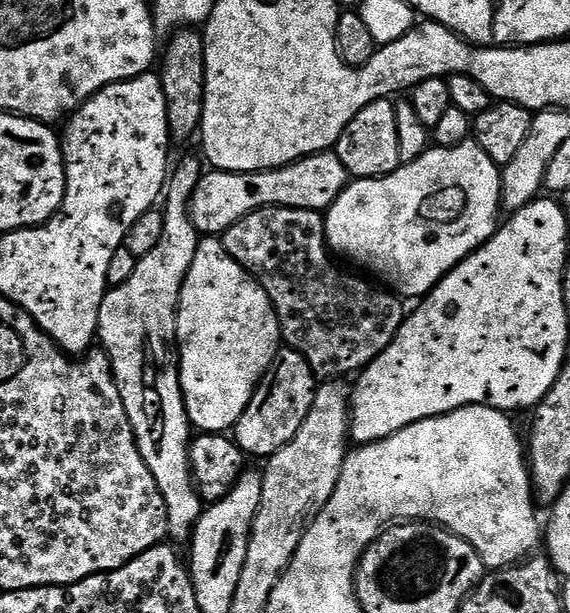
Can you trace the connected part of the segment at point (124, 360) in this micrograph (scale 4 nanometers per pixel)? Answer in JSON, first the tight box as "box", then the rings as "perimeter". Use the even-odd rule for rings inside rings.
{"box":[97,156,203,542],"perimeter":[[[200,156],[197,157],[185,157],[181,162],[178,163],[178,165],[176,162],[176,164],[172,166],[163,194],[163,212],[165,215],[165,218],[163,219],[163,239],[159,239],[159,247],[155,247],[155,251],[151,251],[151,255],[147,255],[146,257],[140,258],[140,260],[138,260],[135,271],[131,275],[131,279],[127,279],[127,283],[123,283],[122,285],[114,285],[108,290],[108,292],[106,292],[103,303],[99,307],[99,323],[97,324],[97,337],[99,338],[99,345],[101,341],[100,348],[105,354],[109,356],[109,362],[113,368],[113,377],[117,381],[119,395],[123,399],[123,407],[127,411],[127,419],[131,419],[131,427],[133,428],[133,434],[137,440],[139,455],[143,455],[143,463],[147,463],[147,471],[151,471],[151,475],[155,475],[155,483],[159,487],[159,491],[165,500],[165,506],[167,507],[167,523],[169,524],[168,536],[170,538],[174,537],[174,539],[172,538],[174,542],[188,542],[190,538],[192,538],[193,529],[197,526],[197,521],[200,519],[203,512],[203,502],[201,500],[201,496],[197,494],[197,488],[193,482],[193,472],[189,466],[191,426],[189,424],[189,416],[187,415],[185,400],[183,399],[183,391],[181,390],[181,370],[179,368],[179,361],[175,356],[175,342],[177,339],[177,308],[179,307],[179,299],[181,298],[181,288],[187,279],[187,271],[191,267],[191,259],[195,259],[195,251],[201,242],[201,237],[197,232],[195,223],[191,223],[191,215],[189,214],[191,195],[195,191],[195,187],[199,187],[199,179],[201,178],[203,172],[202,158]]]}

